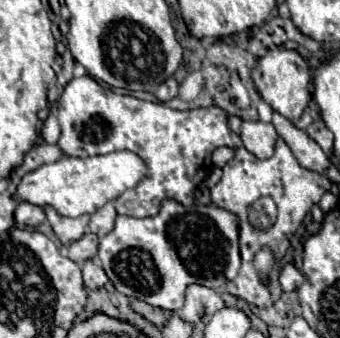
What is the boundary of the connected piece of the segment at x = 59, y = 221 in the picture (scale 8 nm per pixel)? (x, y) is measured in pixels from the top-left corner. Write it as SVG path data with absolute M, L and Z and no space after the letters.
M46 206L44 212L46 212L46 216L48 216L50 226L54 228L56 236L60 238L60 242L62 242L64 246L68 246L70 242L82 238L84 232L86 232L86 228L88 228L88 220L90 220L90 216L66 218L66 216L60 216L52 206Z

